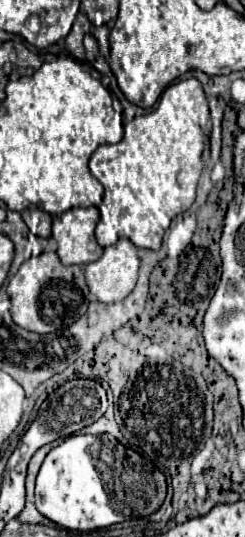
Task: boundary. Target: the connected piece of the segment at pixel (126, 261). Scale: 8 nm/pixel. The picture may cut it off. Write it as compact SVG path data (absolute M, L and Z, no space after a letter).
M119 239L115 245L105 247L99 261L85 265L87 285L103 303L117 303L125 299L137 283L137 273L137 247L129 239Z

